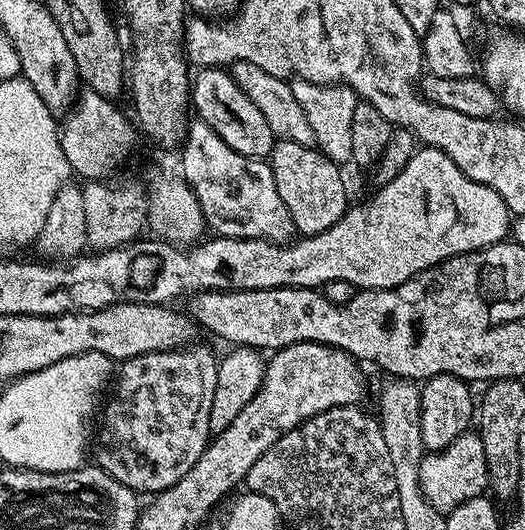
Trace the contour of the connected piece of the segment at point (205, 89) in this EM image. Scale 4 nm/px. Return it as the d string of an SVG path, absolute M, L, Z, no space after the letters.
M202 67L197 70L192 81L192 109L197 120L208 123L212 131L245 157L269 158L274 149L276 140L272 127L268 127L268 119L264 119L264 113L234 82L234 76L222 67Z

